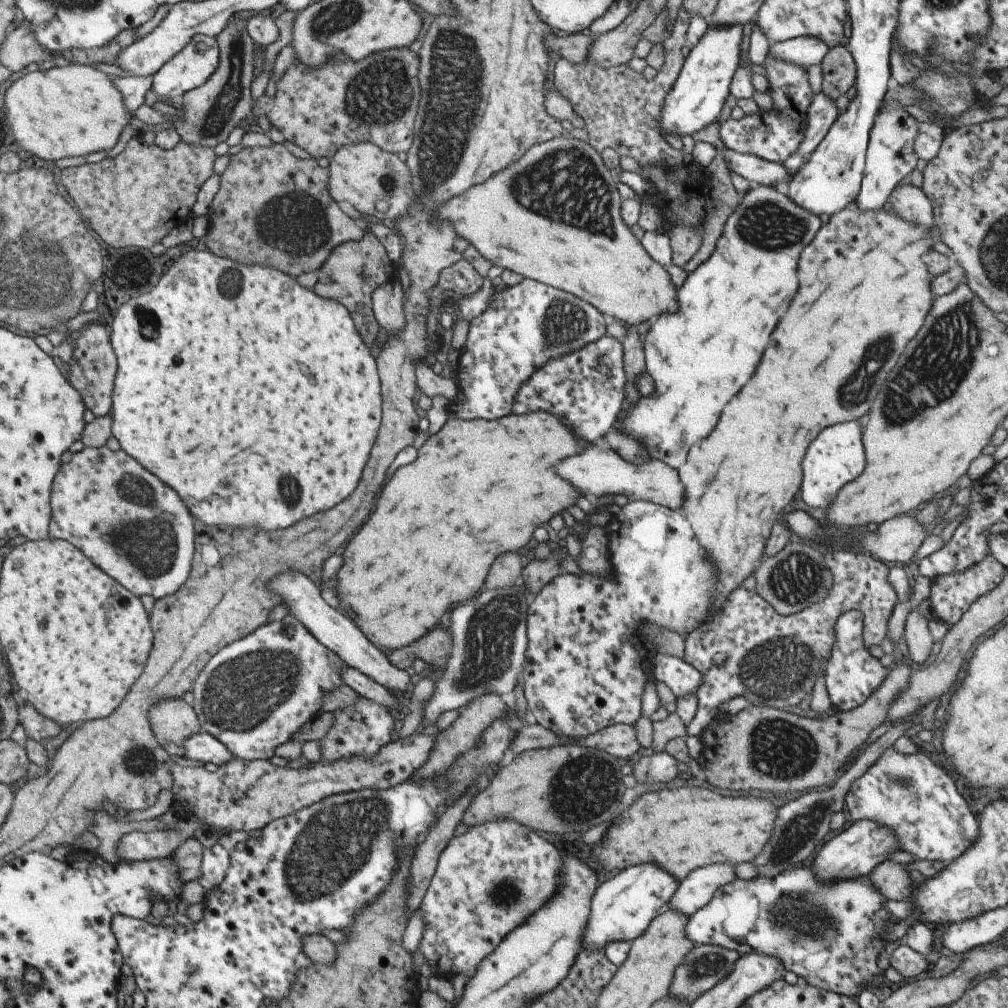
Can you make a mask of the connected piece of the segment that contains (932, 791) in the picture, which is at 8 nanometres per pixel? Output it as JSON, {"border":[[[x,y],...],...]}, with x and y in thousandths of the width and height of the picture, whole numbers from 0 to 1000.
{"border":[[[887,740],[877,744],[873,752],[860,762],[853,772],[849,772],[843,778],[838,790],[838,800],[845,813],[867,813],[873,819],[885,823],[891,831],[893,844],[901,845],[909,853],[937,855],[938,858],[946,855],[948,851],[952,851],[956,843],[962,841],[962,837],[972,825],[970,815],[962,806],[958,794],[950,788],[946,774],[933,760],[929,760],[919,748],[913,746],[893,748],[891,744],[887,744]]]}

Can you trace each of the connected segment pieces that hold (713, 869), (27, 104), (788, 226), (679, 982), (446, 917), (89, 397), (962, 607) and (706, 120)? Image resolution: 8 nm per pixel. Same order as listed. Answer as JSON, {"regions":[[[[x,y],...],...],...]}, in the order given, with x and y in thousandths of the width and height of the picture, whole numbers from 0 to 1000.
{"regions":[[[[708,856],[688,863],[675,874],[673,883],[669,885],[660,902],[665,901],[685,910],[700,899],[713,881],[730,872],[728,861],[730,859],[726,857]]],[[[59,62],[55,66],[45,70],[34,70],[22,75],[8,84],[4,96],[5,117],[10,123],[16,143],[26,155],[36,155],[45,160],[55,161],[67,155],[86,155],[89,152],[110,149],[115,145],[134,113],[129,113],[123,97],[113,85],[113,76],[84,62]]],[[[753,182],[746,183],[745,187],[736,192],[736,200],[732,202],[728,210],[722,215],[716,232],[710,240],[710,245],[701,258],[695,261],[689,269],[684,271],[683,276],[679,279],[679,282],[672,287],[673,290],[673,303],[674,310],[669,312],[657,312],[652,313],[647,318],[647,323],[641,337],[639,337],[638,349],[640,353],[641,370],[645,371],[647,377],[649,377],[649,389],[643,393],[643,395],[635,395],[633,401],[629,401],[617,415],[613,427],[621,433],[627,433],[629,437],[633,437],[641,448],[645,450],[645,454],[649,456],[657,456],[661,458],[663,462],[667,464],[675,464],[679,458],[681,458],[681,452],[687,444],[687,440],[690,440],[692,437],[696,437],[700,431],[704,431],[708,427],[708,423],[712,421],[714,417],[714,411],[716,411],[716,405],[720,403],[720,399],[724,399],[724,395],[728,391],[732,391],[736,387],[736,383],[746,375],[746,371],[750,369],[750,363],[764,339],[764,327],[768,327],[770,319],[780,312],[780,304],[784,302],[786,294],[790,292],[792,288],[792,274],[790,274],[790,268],[792,268],[792,257],[796,248],[808,238],[810,231],[813,228],[816,223],[813,215],[810,212],[804,212],[802,208],[794,206],[794,204],[788,202],[784,196],[782,196],[779,189],[771,188],[770,186],[760,185]]],[[[688,938],[681,946],[681,954],[669,962],[669,974],[665,976],[665,988],[688,994],[712,974],[722,970],[728,962],[734,946],[710,938]]],[[[498,812],[480,815],[450,829],[437,847],[427,879],[416,899],[423,917],[416,940],[430,966],[444,969],[459,966],[463,972],[468,970],[478,952],[488,946],[518,913],[524,913],[554,887],[558,879],[557,867],[557,845],[526,820],[510,813]]],[[[104,320],[89,321],[79,332],[76,332],[73,355],[66,359],[69,365],[70,379],[74,386],[83,395],[84,403],[88,405],[95,414],[102,414],[111,409],[113,389],[113,378],[116,370],[116,355],[111,347],[109,332],[105,327]]],[[[980,551],[972,560],[963,562],[956,567],[927,573],[923,580],[922,593],[923,601],[925,601],[923,609],[927,609],[927,614],[935,615],[935,617],[946,621],[970,593],[976,591],[982,585],[986,585],[994,577],[998,566],[999,564],[995,560],[992,560],[984,551]]],[[[706,22],[702,23],[702,30],[680,58],[667,89],[659,98],[653,118],[655,133],[658,136],[669,133],[681,138],[682,135],[687,136],[688,131],[698,129],[712,119],[714,109],[723,94],[726,76],[732,69],[737,28],[736,24],[710,26]]]]}

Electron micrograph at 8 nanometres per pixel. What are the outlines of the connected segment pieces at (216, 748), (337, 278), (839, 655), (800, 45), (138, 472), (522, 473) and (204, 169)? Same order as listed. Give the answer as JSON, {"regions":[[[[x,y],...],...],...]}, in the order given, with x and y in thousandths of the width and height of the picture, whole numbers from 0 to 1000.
{"regions":[[[[204,725],[188,730],[188,734],[183,734],[183,738],[185,738],[183,744],[185,744],[187,754],[210,756],[215,760],[220,760],[233,752],[232,748],[218,734],[214,734],[210,728]]],[[[362,227],[357,238],[333,244],[313,271],[315,280],[311,287],[312,290],[319,296],[329,296],[343,304],[351,317],[355,331],[359,332],[362,341],[368,344],[373,333],[377,331],[377,322],[369,308],[368,294],[377,282],[389,278],[389,259],[371,230]]],[[[841,606],[829,615],[827,627],[829,637],[825,641],[817,673],[826,705],[842,705],[857,698],[882,668],[879,662],[875,661],[873,655],[865,651],[859,643],[855,626],[856,611],[851,606]]],[[[794,36],[772,44],[765,44],[762,54],[772,60],[792,63],[796,67],[814,63],[823,46],[808,36]]],[[[106,442],[101,444],[83,443],[79,448],[71,451],[71,456],[67,460],[60,462],[60,468],[56,470],[54,474],[54,480],[50,487],[50,500],[52,506],[52,514],[49,518],[49,534],[50,535],[62,535],[69,538],[71,542],[75,542],[85,554],[89,555],[89,558],[93,562],[97,562],[101,567],[105,567],[109,573],[113,573],[118,580],[123,581],[125,585],[136,592],[145,590],[151,591],[156,596],[161,591],[167,591],[167,589],[173,589],[187,573],[188,569],[188,562],[190,562],[191,552],[193,544],[193,534],[195,533],[193,528],[193,514],[190,512],[188,506],[185,504],[185,500],[179,496],[179,493],[169,482],[165,482],[165,479],[161,478],[157,472],[153,472],[151,468],[145,466],[139,460],[135,458],[133,454],[127,452],[123,446],[119,445],[113,448]]],[[[532,407],[532,409],[522,409],[522,411],[508,411],[494,415],[494,417],[468,416],[468,417],[443,417],[440,423],[431,433],[426,433],[421,438],[421,442],[415,446],[415,454],[405,460],[399,462],[391,468],[391,472],[387,474],[387,478],[381,482],[377,494],[375,494],[375,502],[371,506],[371,510],[365,514],[365,518],[357,524],[357,528],[347,536],[347,544],[341,548],[341,560],[335,567],[335,579],[331,583],[331,587],[335,589],[335,595],[339,599],[339,603],[345,607],[345,611],[353,617],[353,621],[357,621],[357,625],[361,627],[361,631],[379,647],[383,645],[393,645],[401,643],[417,632],[420,632],[425,626],[433,622],[435,615],[438,613],[440,607],[446,605],[446,601],[460,597],[464,593],[468,593],[480,579],[484,563],[488,562],[490,554],[496,548],[504,548],[504,546],[514,546],[518,542],[524,540],[528,526],[538,520],[544,518],[550,510],[558,508],[562,502],[569,500],[573,494],[573,486],[569,486],[563,478],[558,478],[552,468],[550,468],[550,460],[562,452],[567,452],[573,448],[571,442],[571,435],[567,433],[569,427],[565,429],[562,421],[558,421],[558,417],[554,417],[552,413]]],[[[131,137],[131,139],[125,143],[125,147],[121,149],[121,152],[115,155],[115,157],[105,157],[96,162],[86,162],[85,164],[62,168],[59,183],[62,183],[62,185],[65,187],[65,190],[67,190],[69,196],[73,198],[75,207],[83,214],[83,218],[87,218],[86,221],[89,222],[89,226],[97,232],[97,236],[103,238],[107,244],[111,244],[111,246],[137,244],[137,246],[148,247],[151,246],[155,240],[160,240],[166,232],[169,232],[170,227],[175,226],[182,217],[187,218],[187,216],[192,215],[190,204],[192,204],[192,200],[194,200],[194,192],[196,192],[198,185],[213,173],[211,165],[214,158],[215,155],[212,152],[212,148],[208,146],[190,145],[179,140],[171,149],[161,149],[161,147],[157,147],[154,143],[151,143],[151,145],[143,143],[141,137]]]]}

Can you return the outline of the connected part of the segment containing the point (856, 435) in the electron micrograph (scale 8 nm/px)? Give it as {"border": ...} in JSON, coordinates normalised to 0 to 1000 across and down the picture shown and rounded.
{"border":[[[835,419],[819,425],[804,440],[796,458],[796,484],[794,494],[808,504],[821,506],[837,480],[849,476],[857,466],[857,444],[855,444],[855,423],[851,419]]]}

